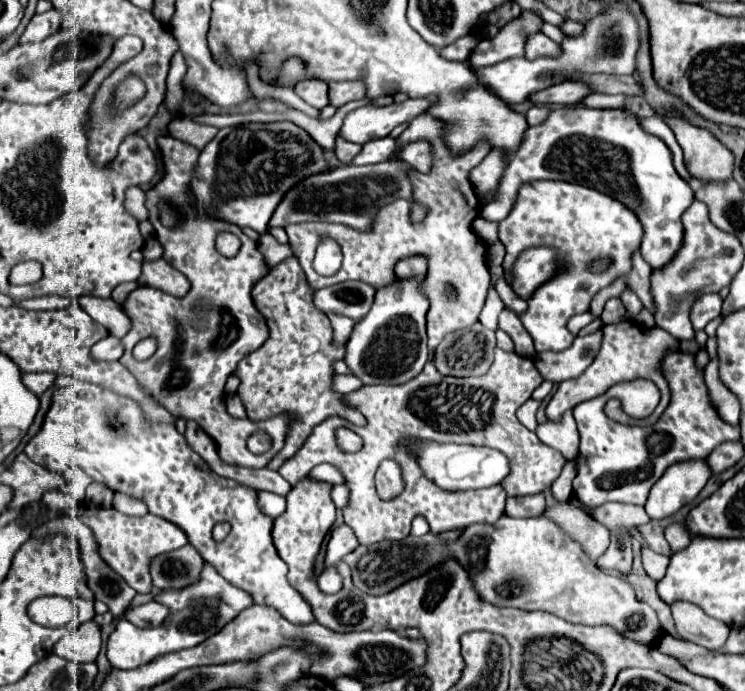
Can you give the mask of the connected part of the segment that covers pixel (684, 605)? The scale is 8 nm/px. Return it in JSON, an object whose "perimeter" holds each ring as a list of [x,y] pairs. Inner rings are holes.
{"perimeter":[[[677,602],[671,606],[675,630],[681,638],[691,640],[709,650],[719,650],[725,646],[729,636],[729,626],[701,612],[699,606],[689,602]]]}

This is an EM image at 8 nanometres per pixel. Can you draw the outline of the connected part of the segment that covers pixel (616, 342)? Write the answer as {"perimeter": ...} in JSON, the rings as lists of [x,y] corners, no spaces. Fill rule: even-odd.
{"perimeter":[[[623,320],[623,322],[617,322],[617,324],[603,326],[603,342],[601,342],[601,350],[599,350],[597,358],[593,360],[593,364],[581,376],[571,378],[571,380],[565,380],[565,382],[559,384],[557,392],[553,394],[551,402],[547,404],[547,420],[549,422],[559,422],[567,410],[575,408],[583,400],[589,400],[589,398],[595,398],[595,396],[605,394],[617,382],[635,380],[635,378],[647,378],[647,380],[653,380],[657,384],[657,388],[661,390],[661,402],[657,404],[657,408],[655,408],[655,412],[651,416],[641,418],[641,420],[627,416],[621,407],[620,401],[616,398],[610,399],[607,402],[605,413],[607,416],[611,416],[612,420],[617,420],[621,424],[649,426],[649,424],[657,422],[659,416],[661,416],[661,412],[667,408],[669,396],[671,396],[667,378],[661,372],[661,364],[663,364],[665,356],[669,356],[677,348],[679,348],[679,342],[677,340],[671,340],[669,332],[665,332],[665,330],[657,328],[657,326],[651,328],[651,330],[643,330],[639,324],[635,324],[631,320]]]}

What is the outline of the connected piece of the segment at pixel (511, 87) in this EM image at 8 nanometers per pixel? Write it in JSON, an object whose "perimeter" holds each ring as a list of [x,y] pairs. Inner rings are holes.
{"perimeter":[[[613,6],[603,16],[593,18],[585,26],[583,36],[565,38],[561,48],[563,48],[563,54],[557,60],[541,58],[541,60],[529,62],[527,58],[513,58],[513,60],[505,60],[505,62],[493,64],[489,68],[477,70],[477,78],[481,84],[491,86],[503,102],[517,104],[517,102],[527,100],[529,92],[537,92],[541,88],[563,82],[577,70],[605,72],[605,74],[633,74],[635,72],[635,54],[639,48],[637,22],[623,6]]]}

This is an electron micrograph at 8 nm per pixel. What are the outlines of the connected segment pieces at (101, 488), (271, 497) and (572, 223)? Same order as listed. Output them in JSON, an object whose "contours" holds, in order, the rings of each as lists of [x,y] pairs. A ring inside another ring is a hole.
{"contours":[[[[93,482],[87,488],[87,502],[95,504],[95,506],[103,506],[103,508],[111,508],[111,500],[113,500],[113,490],[101,482]]],[[[259,490],[257,492],[257,500],[259,500],[259,510],[263,514],[269,514],[269,518],[277,518],[279,514],[285,512],[285,498],[283,496],[277,496],[273,492],[265,492],[265,490]]],[[[535,180],[519,188],[513,212],[499,222],[499,240],[507,248],[503,262],[505,282],[513,282],[513,264],[527,248],[549,246],[555,248],[559,258],[559,270],[555,276],[527,298],[527,310],[519,314],[525,330],[533,336],[537,352],[559,352],[573,344],[573,334],[567,330],[567,320],[573,314],[587,312],[591,298],[601,288],[631,272],[633,252],[639,250],[641,236],[643,228],[637,224],[637,218],[629,212],[629,208],[611,196],[589,190],[587,186],[559,180]],[[599,256],[611,256],[613,264],[605,274],[591,274],[587,264]]]]}

